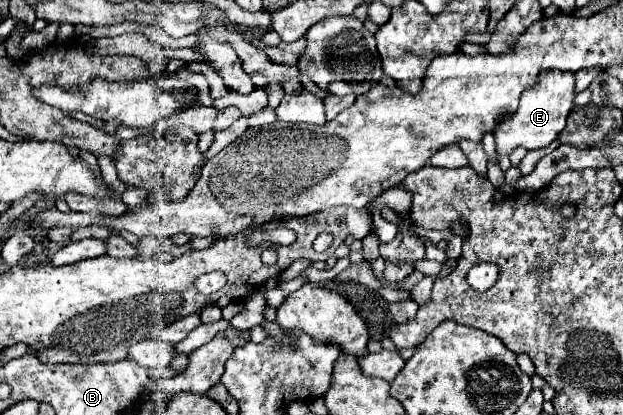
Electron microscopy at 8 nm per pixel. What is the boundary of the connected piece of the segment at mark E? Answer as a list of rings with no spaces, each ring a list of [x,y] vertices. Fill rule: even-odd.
[[[540,73],[540,81],[528,91],[522,93],[520,105],[508,121],[502,121],[500,127],[494,131],[496,137],[496,151],[498,155],[510,155],[512,149],[540,149],[550,145],[560,131],[566,127],[566,119],[574,105],[574,75],[572,73]]]

